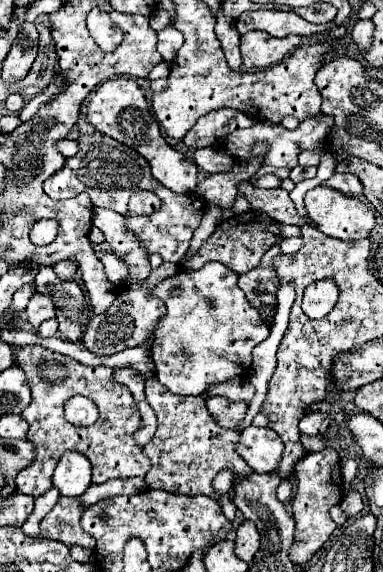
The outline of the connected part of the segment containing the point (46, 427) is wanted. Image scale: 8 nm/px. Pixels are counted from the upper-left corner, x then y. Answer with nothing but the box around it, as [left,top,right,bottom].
[16,347,150,497]

